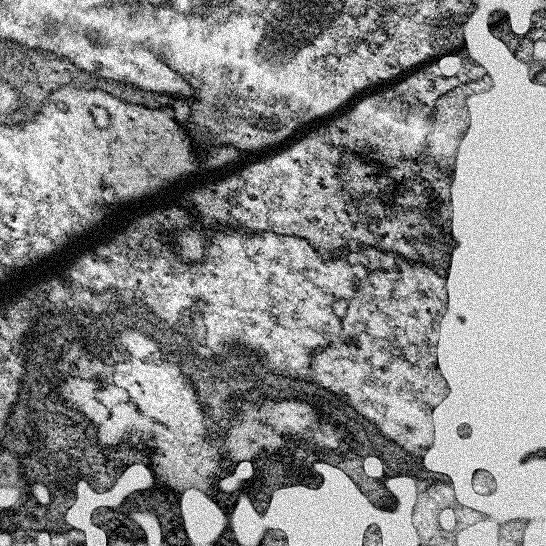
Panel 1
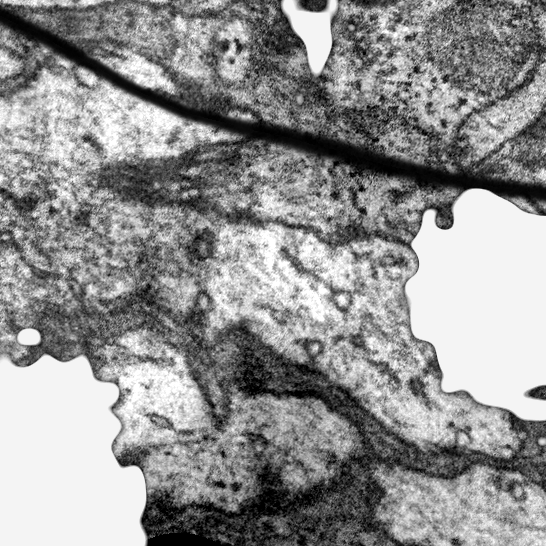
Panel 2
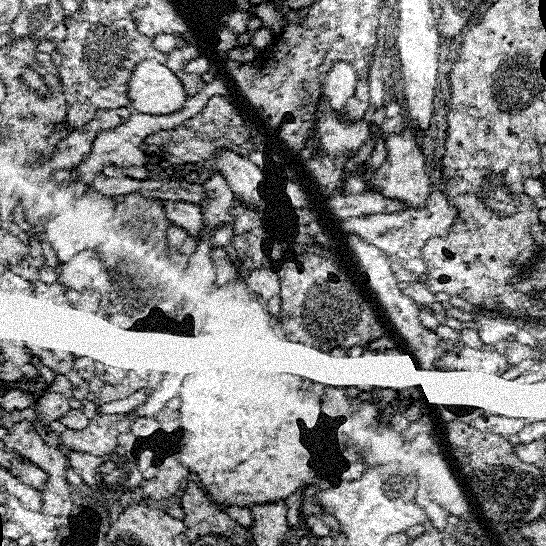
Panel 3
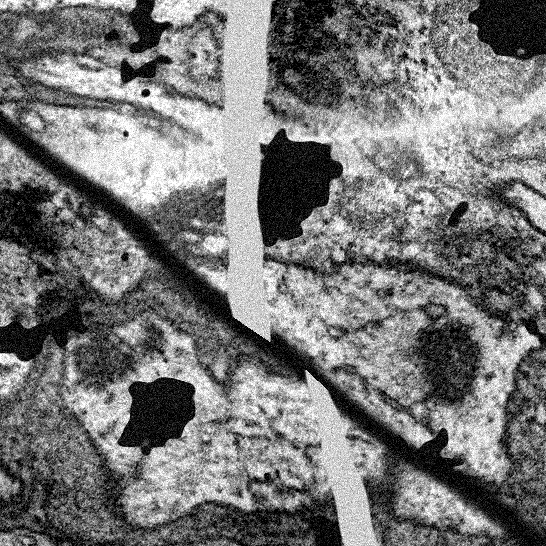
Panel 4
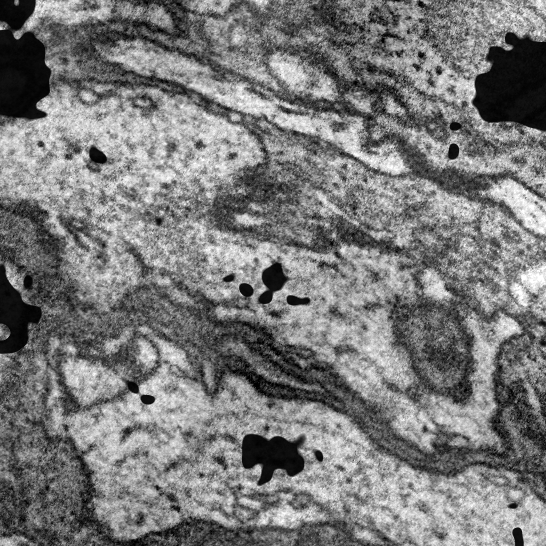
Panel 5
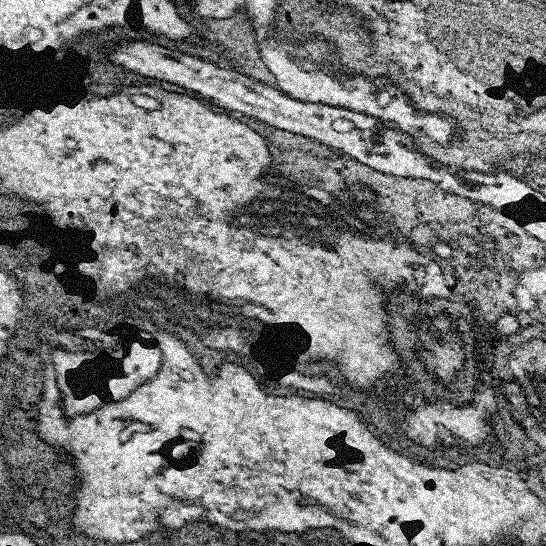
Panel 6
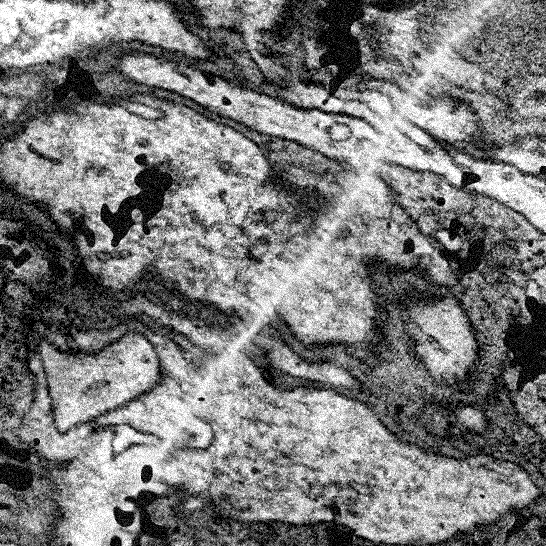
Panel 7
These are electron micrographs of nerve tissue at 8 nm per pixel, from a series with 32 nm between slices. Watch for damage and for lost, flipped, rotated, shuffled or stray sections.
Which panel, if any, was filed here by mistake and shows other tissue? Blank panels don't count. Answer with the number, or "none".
3

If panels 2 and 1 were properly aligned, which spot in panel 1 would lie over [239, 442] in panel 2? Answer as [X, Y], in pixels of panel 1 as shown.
[237, 444]

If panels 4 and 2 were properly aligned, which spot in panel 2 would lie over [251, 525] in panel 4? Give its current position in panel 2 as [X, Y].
[238, 530]

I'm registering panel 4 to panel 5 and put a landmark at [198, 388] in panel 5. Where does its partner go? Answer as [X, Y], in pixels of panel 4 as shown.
[207, 369]

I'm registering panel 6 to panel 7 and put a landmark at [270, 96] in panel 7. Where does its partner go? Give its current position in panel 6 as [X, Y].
[276, 88]

